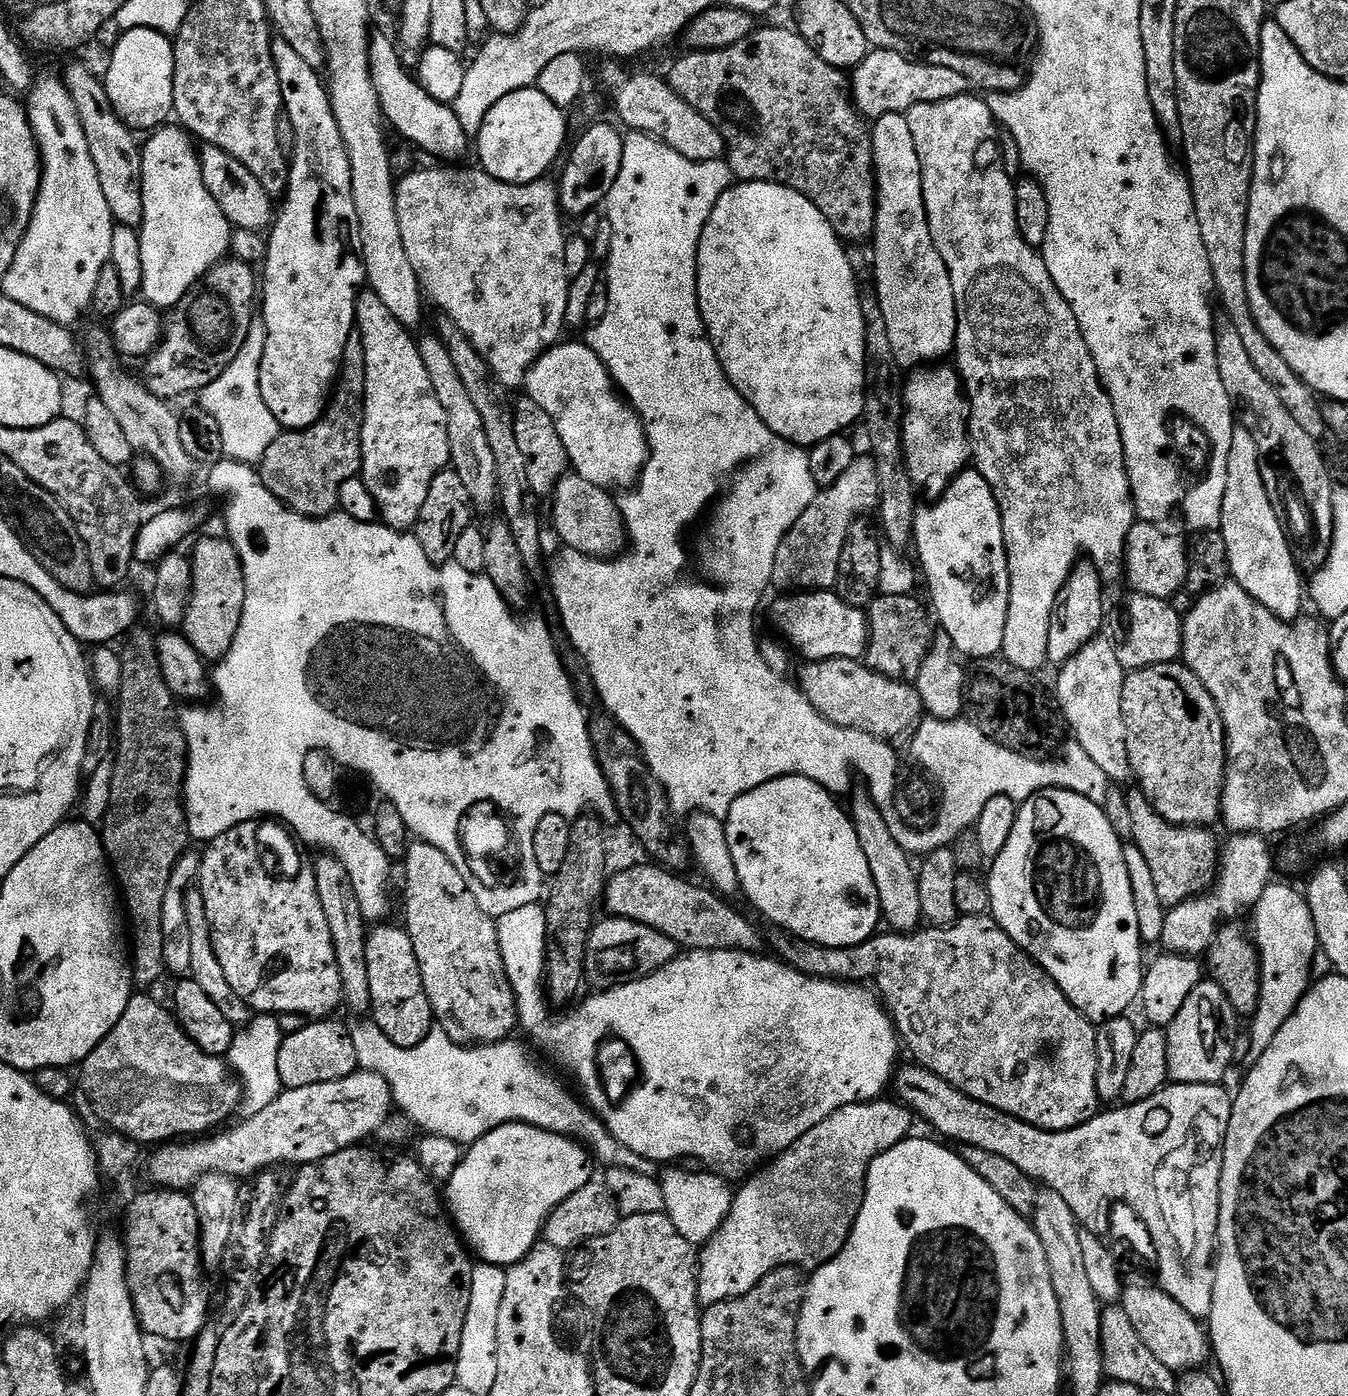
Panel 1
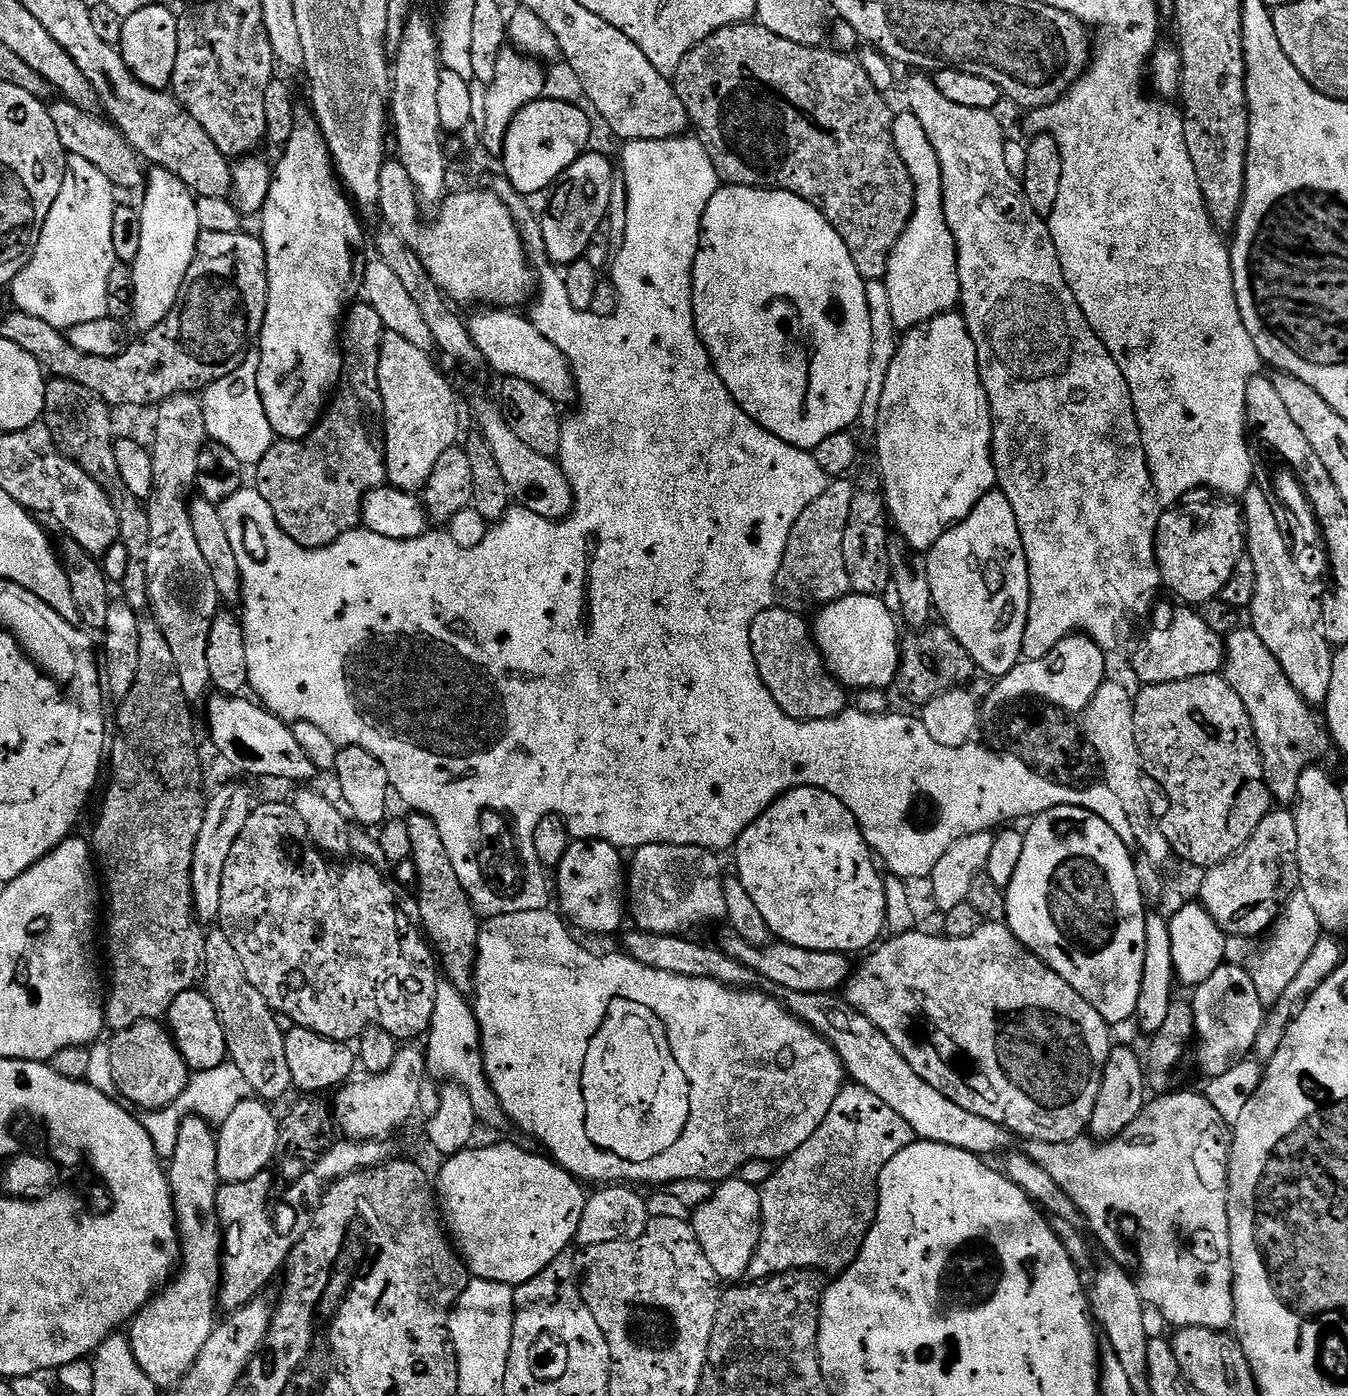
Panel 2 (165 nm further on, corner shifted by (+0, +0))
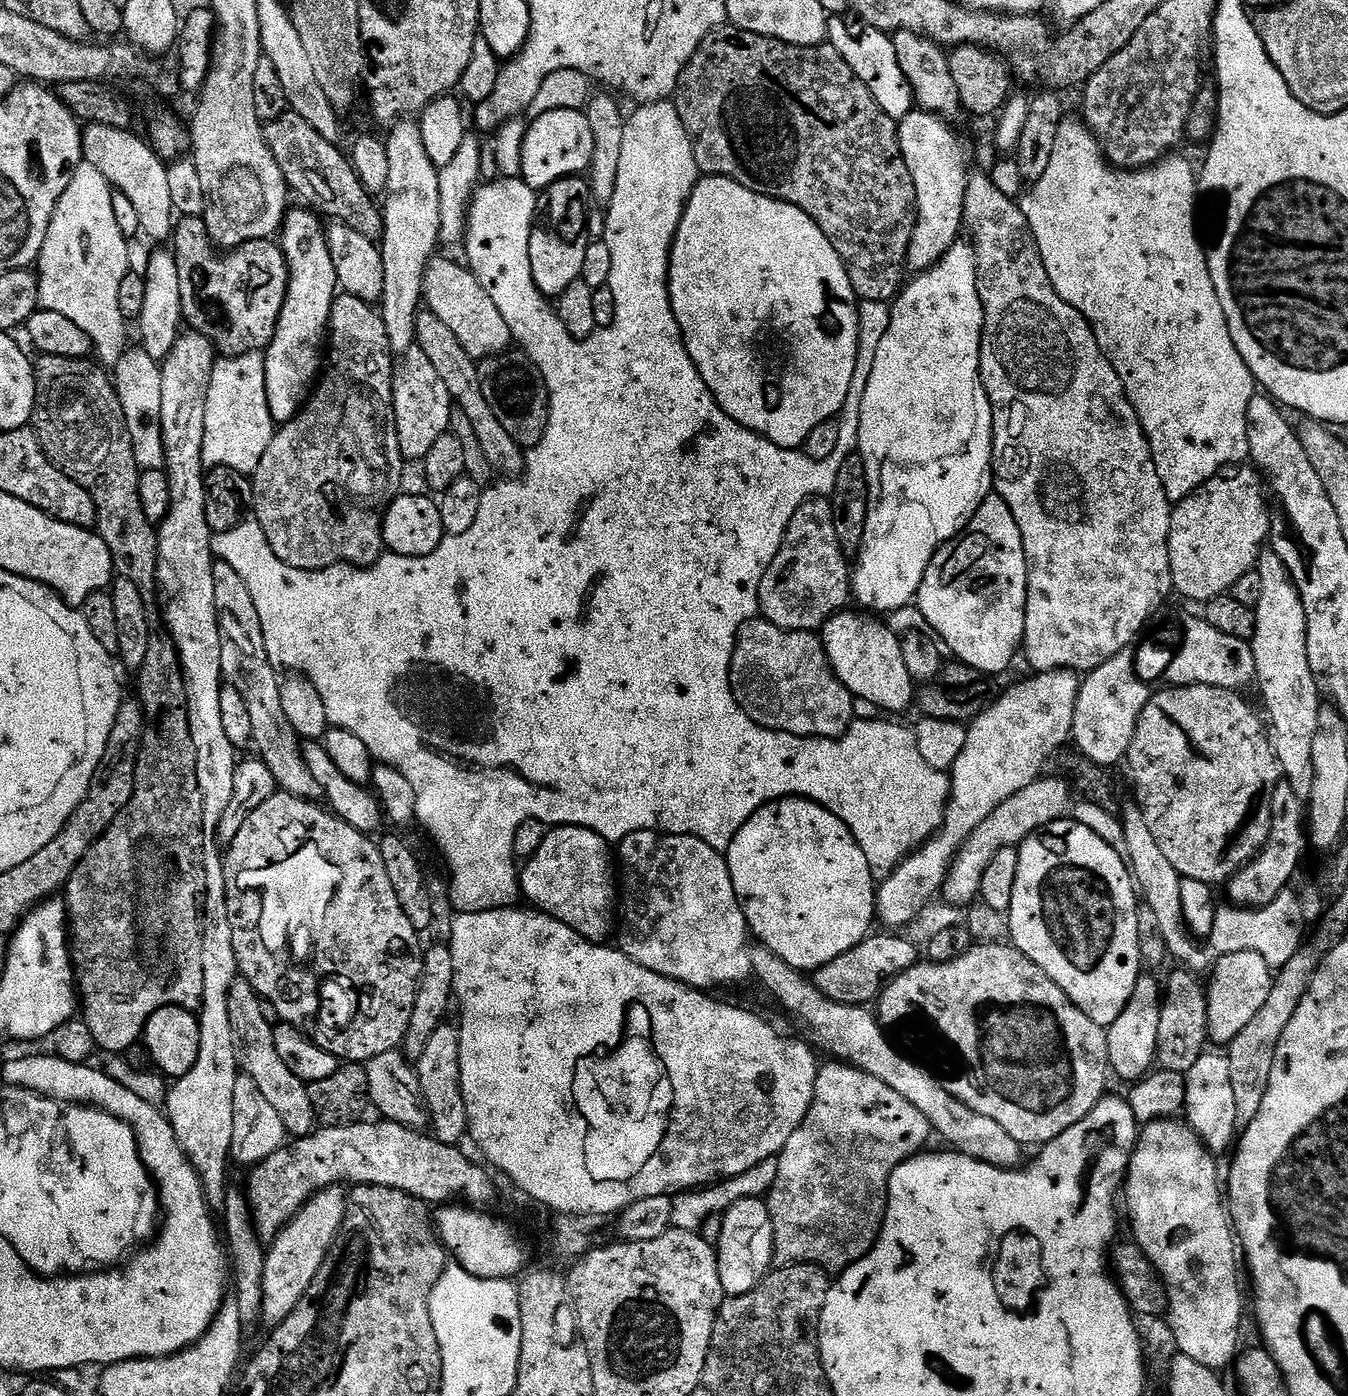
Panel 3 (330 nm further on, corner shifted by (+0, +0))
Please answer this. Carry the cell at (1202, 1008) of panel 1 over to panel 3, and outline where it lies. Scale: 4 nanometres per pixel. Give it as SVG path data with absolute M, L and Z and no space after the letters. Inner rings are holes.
M1243 952L1226 954L1217 959L1216 973L1212 976L1212 985L1207 985L1208 994L1208 1034L1213 1045L1231 1045L1232 1040L1258 1018L1266 1000L1270 998L1274 983L1274 970L1262 958L1262 954Z

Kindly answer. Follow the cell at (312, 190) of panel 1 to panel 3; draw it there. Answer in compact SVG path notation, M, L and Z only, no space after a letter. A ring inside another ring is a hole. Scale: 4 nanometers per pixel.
M293 207L284 217L282 229L282 247L284 257L288 260L288 297L284 300L284 309L272 343L266 349L266 388L268 405L273 421L277 425L290 422L308 403L322 372L322 357L325 355L326 337L329 335L328 319L332 316L332 307L338 295L334 258L330 254L328 234L325 225L320 225L321 217L307 207Z

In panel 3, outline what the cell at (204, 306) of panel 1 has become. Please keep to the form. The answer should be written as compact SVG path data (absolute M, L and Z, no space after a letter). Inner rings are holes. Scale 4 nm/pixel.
M198 216L183 217L175 225L175 240L187 327L210 340L221 357L263 353L272 343L288 297L290 275L283 247L272 240L259 240L225 254L212 243L207 223Z

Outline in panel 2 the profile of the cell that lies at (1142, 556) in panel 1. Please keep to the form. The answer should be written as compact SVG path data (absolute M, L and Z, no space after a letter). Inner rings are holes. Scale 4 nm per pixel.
M1212 498L1205 508L1192 517L1180 510L1164 510L1156 527L1156 561L1163 587L1188 606L1199 606L1215 600L1230 582L1237 562L1246 548L1246 525L1239 503Z

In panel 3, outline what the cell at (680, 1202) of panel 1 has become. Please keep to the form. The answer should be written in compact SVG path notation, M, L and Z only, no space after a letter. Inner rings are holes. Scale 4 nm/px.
M763 1199L743 1200L738 1202L723 1215L721 1240L716 1244L716 1261L718 1274L722 1278L722 1290L725 1297L750 1294L769 1276L774 1268L776 1247L774 1246L774 1226L768 1213L768 1205Z

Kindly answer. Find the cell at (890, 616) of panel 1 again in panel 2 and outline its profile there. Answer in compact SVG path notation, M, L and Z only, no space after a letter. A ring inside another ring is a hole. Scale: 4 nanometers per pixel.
M929 626L913 631L905 635L900 641L900 668L896 671L895 687L900 688L900 692L912 704L923 706L929 704L934 698L938 698L943 692L951 692L954 688L964 688L972 680L972 675L977 675L978 669L976 664L966 654L964 647L950 634L950 630L943 626Z

